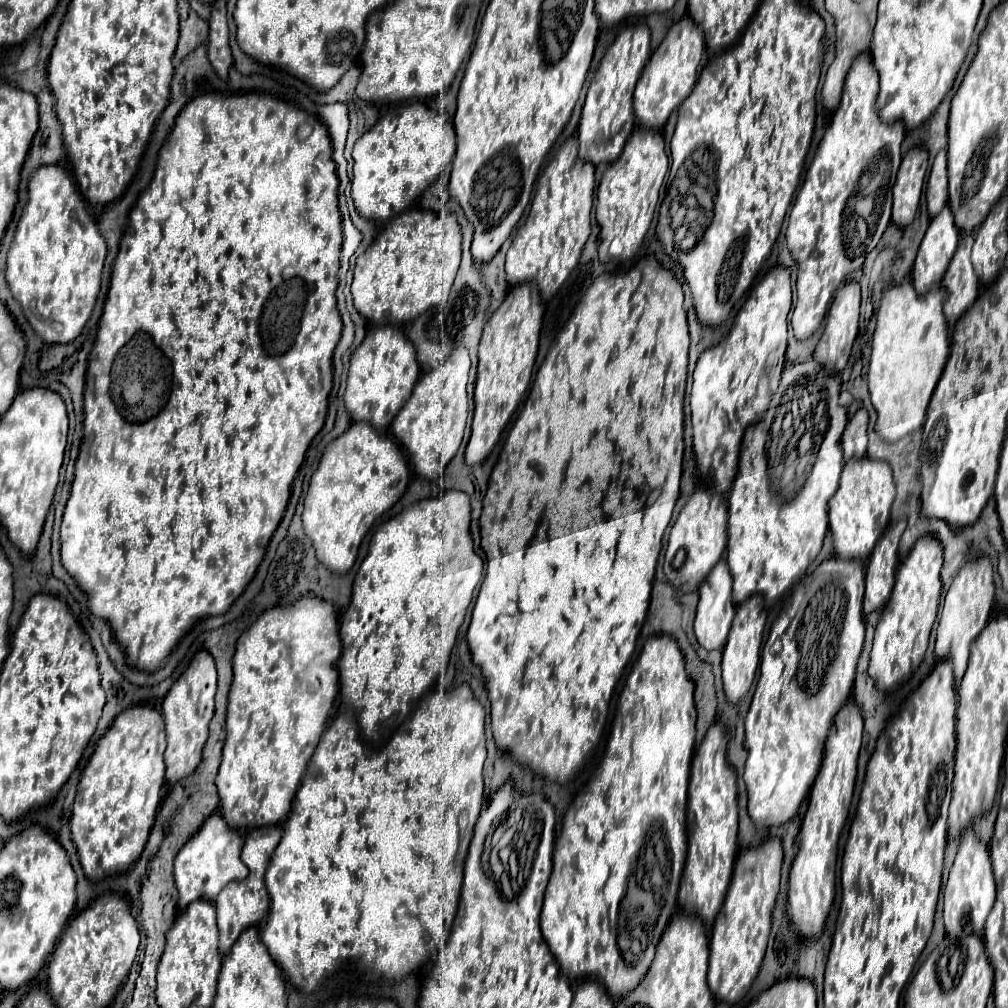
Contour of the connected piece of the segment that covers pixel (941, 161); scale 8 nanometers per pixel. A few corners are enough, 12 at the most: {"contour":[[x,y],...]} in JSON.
{"contour":[[939,151],[927,183],[927,209],[947,205],[947,151]]}

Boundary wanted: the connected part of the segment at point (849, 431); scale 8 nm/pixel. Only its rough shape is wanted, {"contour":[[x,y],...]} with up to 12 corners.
{"contour":[[867,411],[849,419],[841,437],[845,459],[865,457]]}

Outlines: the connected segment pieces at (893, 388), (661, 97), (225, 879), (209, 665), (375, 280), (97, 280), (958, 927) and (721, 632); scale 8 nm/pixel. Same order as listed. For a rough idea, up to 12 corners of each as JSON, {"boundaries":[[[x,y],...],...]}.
{"boundaries":[[[885,289],[867,373],[875,429],[925,423],[949,357],[945,291]],[[683,17],[647,61],[633,109],[661,131],[697,81],[703,31]],[[215,813],[179,851],[183,911],[247,877],[243,837]],[[199,651],[163,699],[167,783],[201,763],[217,671]],[[407,209],[357,257],[355,309],[375,325],[447,305],[455,215]],[[59,165],[37,169],[7,255],[45,345],[81,335],[107,243]],[[967,829],[945,887],[951,937],[981,933],[995,903],[987,847]],[[725,557],[699,587],[695,635],[721,649],[735,605]]]}

